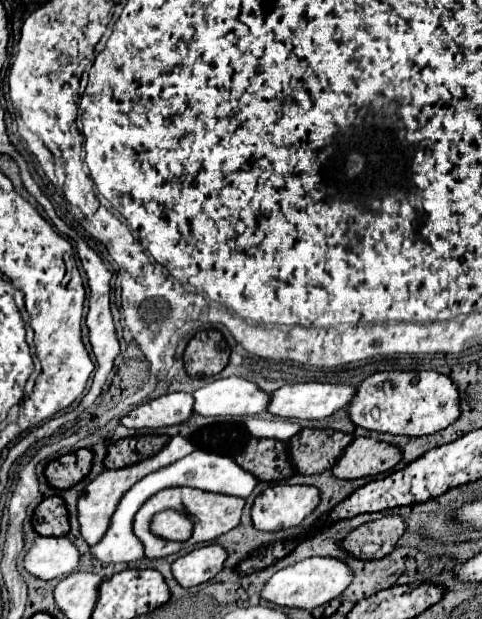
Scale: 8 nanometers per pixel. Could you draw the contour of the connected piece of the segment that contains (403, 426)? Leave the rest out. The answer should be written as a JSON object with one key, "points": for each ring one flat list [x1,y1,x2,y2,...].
{"points":[[379,371,359,385,357,401,349,405,349,417,369,431,411,437,437,433,461,417,459,387,437,371]]}

